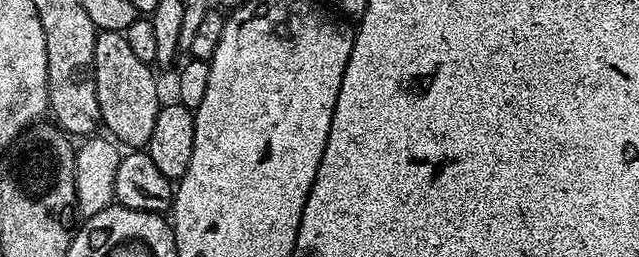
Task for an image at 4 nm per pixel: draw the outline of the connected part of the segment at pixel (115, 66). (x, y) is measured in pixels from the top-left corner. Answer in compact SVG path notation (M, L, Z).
M99 31L96 38L93 66L96 98L100 102L101 123L107 128L105 131L119 145L127 144L127 149L145 149L152 138L152 126L156 126L156 114L160 107L155 69L136 58L123 33L104 31Z

